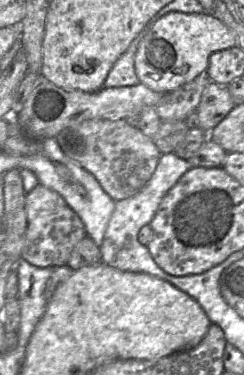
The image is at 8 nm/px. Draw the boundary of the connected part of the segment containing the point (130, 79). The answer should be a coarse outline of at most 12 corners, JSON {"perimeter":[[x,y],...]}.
{"perimeter":[[148,22],[109,71],[104,88],[140,83],[134,66],[139,43],[154,23]]}

